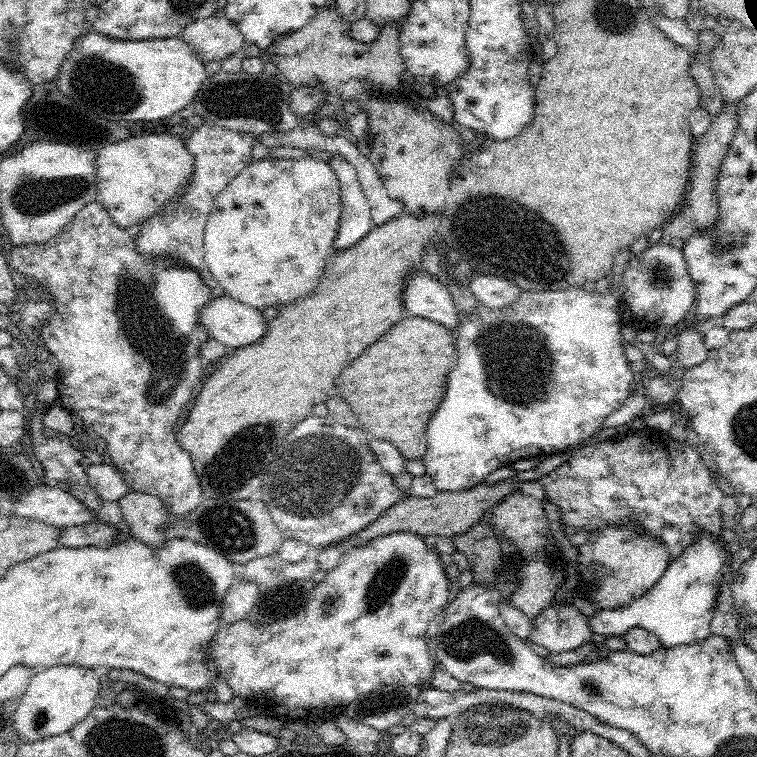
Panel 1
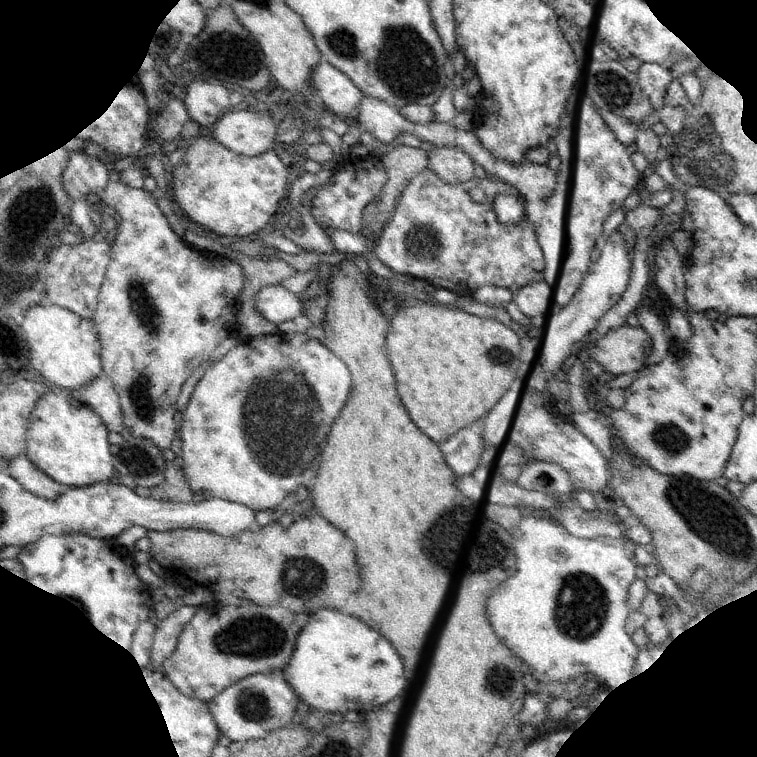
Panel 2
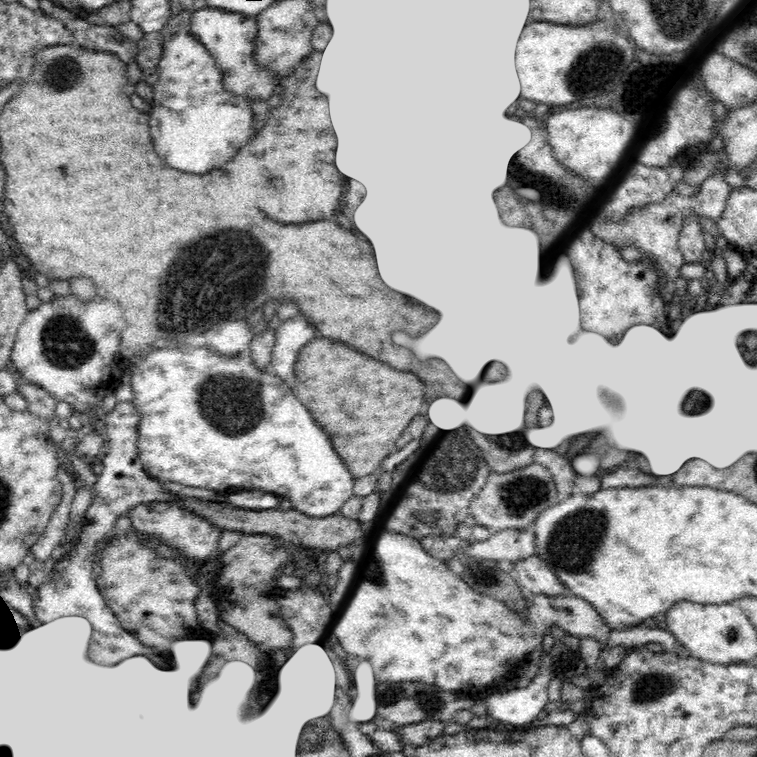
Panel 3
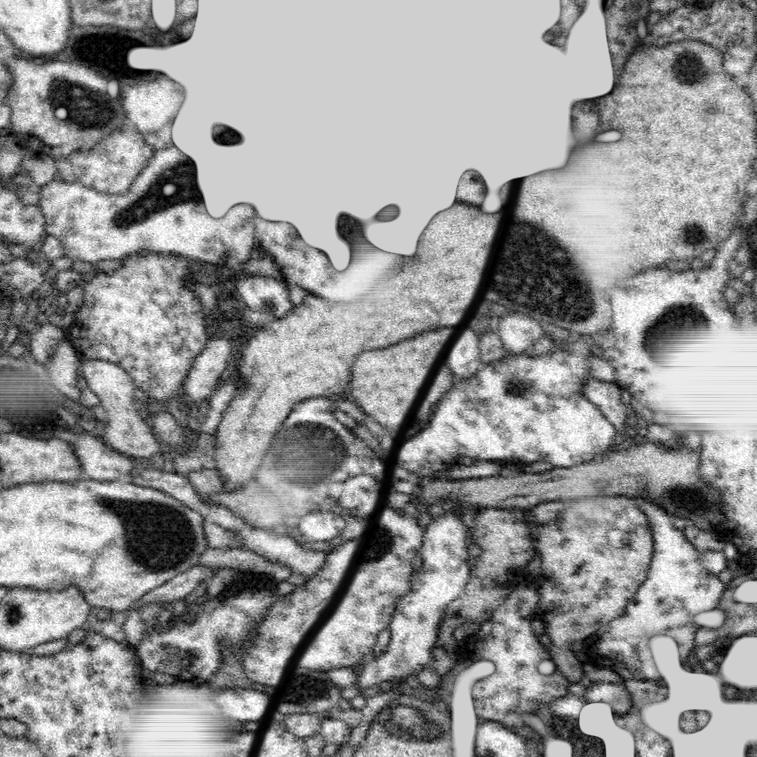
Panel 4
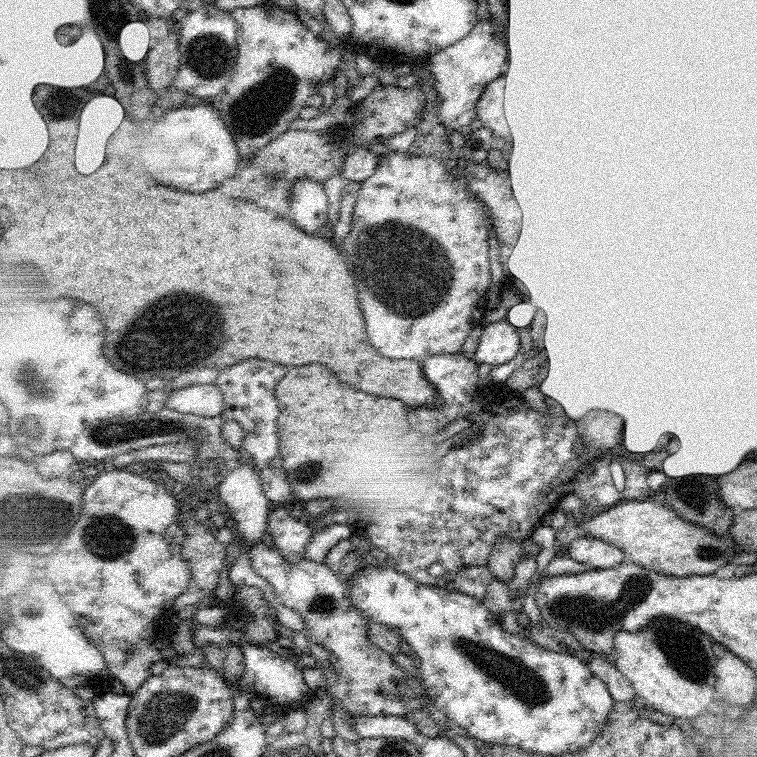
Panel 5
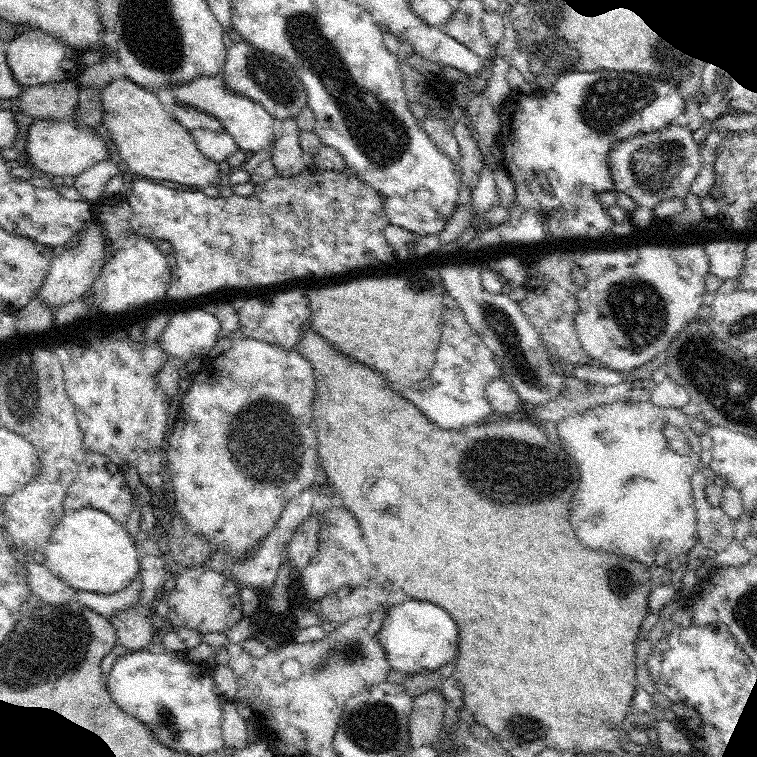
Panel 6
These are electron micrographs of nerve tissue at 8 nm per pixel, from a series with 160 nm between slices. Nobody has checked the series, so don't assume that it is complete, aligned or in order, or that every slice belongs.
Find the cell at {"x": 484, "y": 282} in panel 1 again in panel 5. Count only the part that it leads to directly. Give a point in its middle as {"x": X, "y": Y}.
{"x": 207, "y": 401}

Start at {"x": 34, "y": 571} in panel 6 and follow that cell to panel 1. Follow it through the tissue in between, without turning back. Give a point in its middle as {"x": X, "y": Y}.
{"x": 213, "y": 40}

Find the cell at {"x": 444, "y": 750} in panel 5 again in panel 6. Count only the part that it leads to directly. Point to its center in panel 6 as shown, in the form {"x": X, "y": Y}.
{"x": 436, "y": 10}

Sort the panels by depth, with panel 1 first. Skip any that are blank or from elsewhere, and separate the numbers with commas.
1, 3, 4, 2, 5, 6

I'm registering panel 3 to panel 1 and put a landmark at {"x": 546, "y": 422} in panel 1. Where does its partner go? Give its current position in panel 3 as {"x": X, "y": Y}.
{"x": 214, "y": 463}

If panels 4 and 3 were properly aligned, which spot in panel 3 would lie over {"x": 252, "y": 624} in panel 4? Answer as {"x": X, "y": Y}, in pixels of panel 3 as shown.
{"x": 494, "y": 626}

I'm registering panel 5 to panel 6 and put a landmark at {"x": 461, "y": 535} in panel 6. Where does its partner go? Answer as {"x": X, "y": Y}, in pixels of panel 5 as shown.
{"x": 191, "y": 263}

